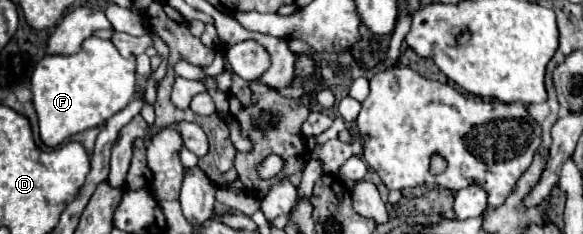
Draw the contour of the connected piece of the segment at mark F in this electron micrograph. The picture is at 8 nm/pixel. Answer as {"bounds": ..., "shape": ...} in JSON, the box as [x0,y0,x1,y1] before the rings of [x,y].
{"bounds":[32,36,136,148],"shape":[[[90,36],[86,40],[86,48],[76,54],[46,54],[34,74],[32,74],[32,94],[34,94],[34,108],[40,120],[40,138],[46,146],[54,148],[60,146],[70,136],[84,132],[94,126],[106,124],[110,116],[120,112],[136,94],[136,58],[124,58],[112,40],[102,40],[98,36]]]}

